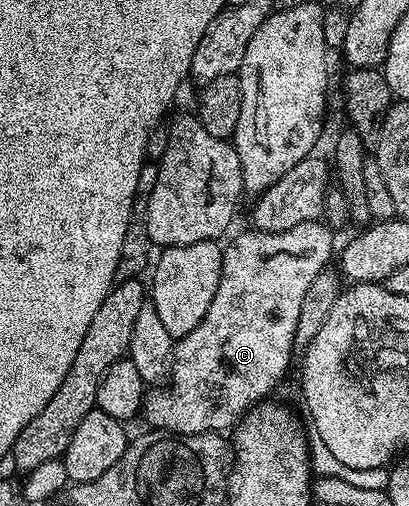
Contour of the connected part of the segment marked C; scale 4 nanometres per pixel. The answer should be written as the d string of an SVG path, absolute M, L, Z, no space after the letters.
M327 222L303 223L294 225L294 229L285 231L258 231L248 229L245 235L240 235L229 247L223 248L222 257L222 281L218 281L218 293L214 293L214 301L210 301L210 309L206 309L206 317L190 333L186 333L181 339L175 340L172 349L172 370L166 380L166 385L157 386L149 390L144 397L142 408L143 418L148 418L147 426L157 431L170 431L174 435L193 435L194 433L224 433L235 428L236 424L244 418L244 414L255 407L257 403L265 400L272 390L280 383L280 378L288 371L292 363L292 351L297 350L296 330L298 329L298 312L302 310L302 297L306 297L306 289L310 289L314 277L322 273L329 266L328 258L332 255L333 228Z

